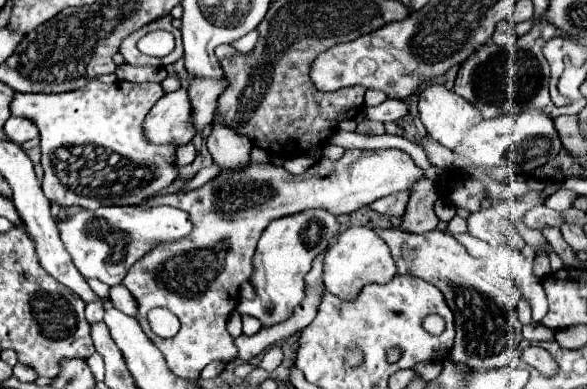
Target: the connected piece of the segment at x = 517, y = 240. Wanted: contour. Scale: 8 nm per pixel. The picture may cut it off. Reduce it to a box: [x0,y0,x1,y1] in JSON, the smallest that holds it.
[467,200,525,248]

